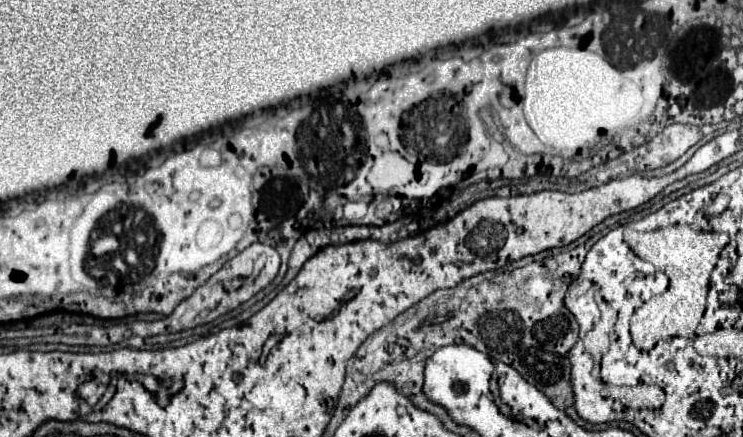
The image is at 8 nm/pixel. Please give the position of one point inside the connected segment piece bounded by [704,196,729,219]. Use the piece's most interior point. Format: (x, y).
(714, 210)

